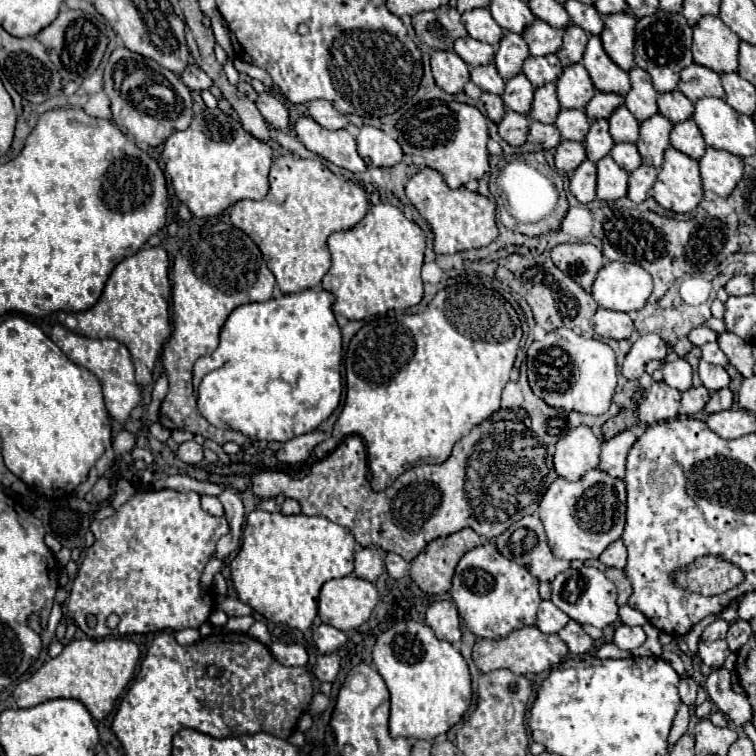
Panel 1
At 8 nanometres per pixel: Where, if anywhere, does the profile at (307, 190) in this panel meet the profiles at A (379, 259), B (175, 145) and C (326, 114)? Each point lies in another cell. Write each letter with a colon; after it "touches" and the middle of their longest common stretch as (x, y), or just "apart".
A: touches (338, 231)
B: touches (266, 193)
C: apart

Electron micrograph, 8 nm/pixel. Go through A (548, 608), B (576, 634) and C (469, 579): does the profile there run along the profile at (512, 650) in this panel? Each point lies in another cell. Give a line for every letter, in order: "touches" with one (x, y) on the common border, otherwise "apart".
A: touches (545, 632)
B: touches (565, 643)
C: touches (507, 634)

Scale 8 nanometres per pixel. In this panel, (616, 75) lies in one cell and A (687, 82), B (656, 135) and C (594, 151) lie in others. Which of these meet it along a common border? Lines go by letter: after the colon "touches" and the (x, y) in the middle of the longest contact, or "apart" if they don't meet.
A: apart
B: apart
C: apart

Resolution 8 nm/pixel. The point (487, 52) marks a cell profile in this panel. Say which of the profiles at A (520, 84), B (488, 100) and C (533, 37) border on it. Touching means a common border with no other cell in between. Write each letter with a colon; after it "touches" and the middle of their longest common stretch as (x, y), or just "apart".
A: apart
B: apart
C: apart

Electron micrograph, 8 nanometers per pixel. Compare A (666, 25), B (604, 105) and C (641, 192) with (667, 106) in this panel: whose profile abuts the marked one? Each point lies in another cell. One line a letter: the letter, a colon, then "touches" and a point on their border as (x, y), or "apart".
A: touches (668, 91)
B: apart
C: apart

